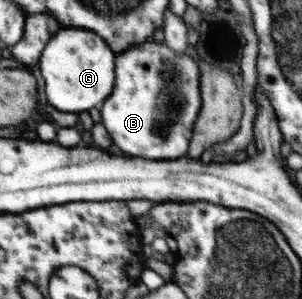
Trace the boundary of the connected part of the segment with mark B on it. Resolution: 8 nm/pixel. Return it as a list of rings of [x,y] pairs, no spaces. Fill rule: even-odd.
[[[152,39],[139,43],[122,55],[115,54],[115,84],[112,93],[100,108],[101,123],[112,138],[119,154],[150,161],[174,160],[186,156],[192,139],[195,121],[202,107],[200,66],[188,54],[179,54]]]

